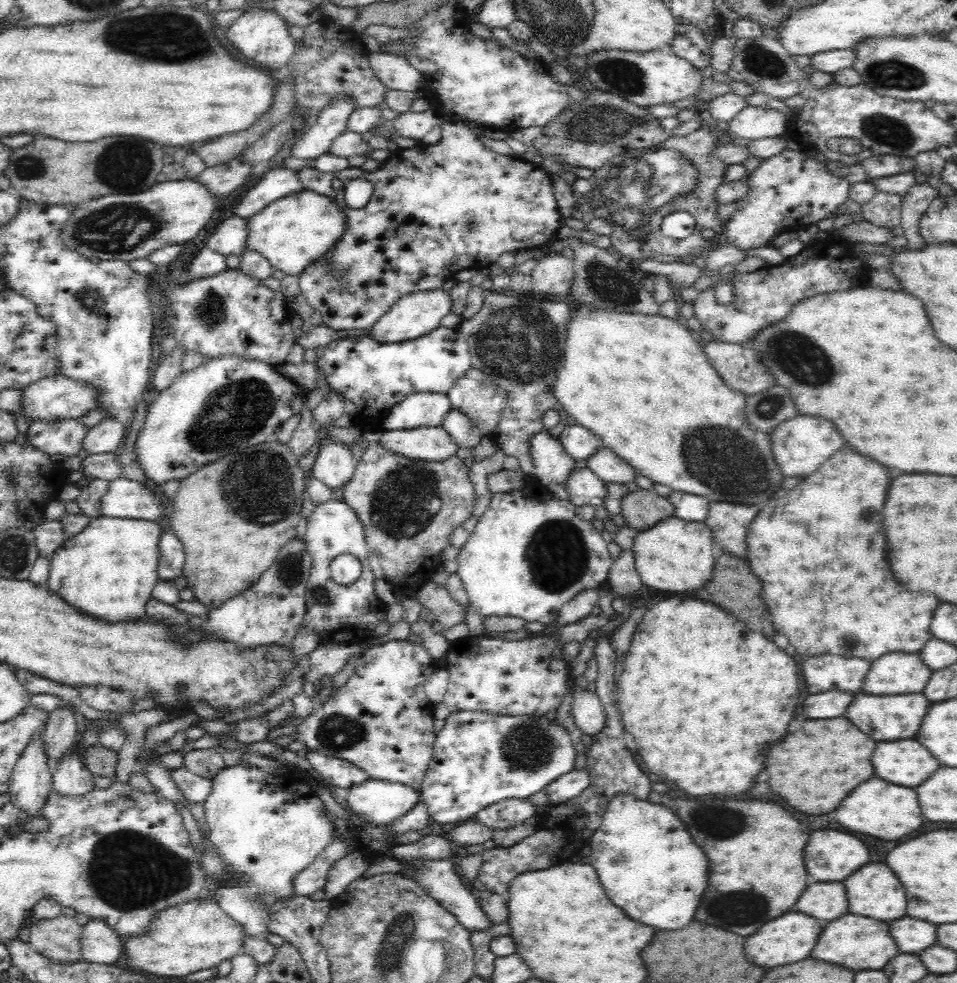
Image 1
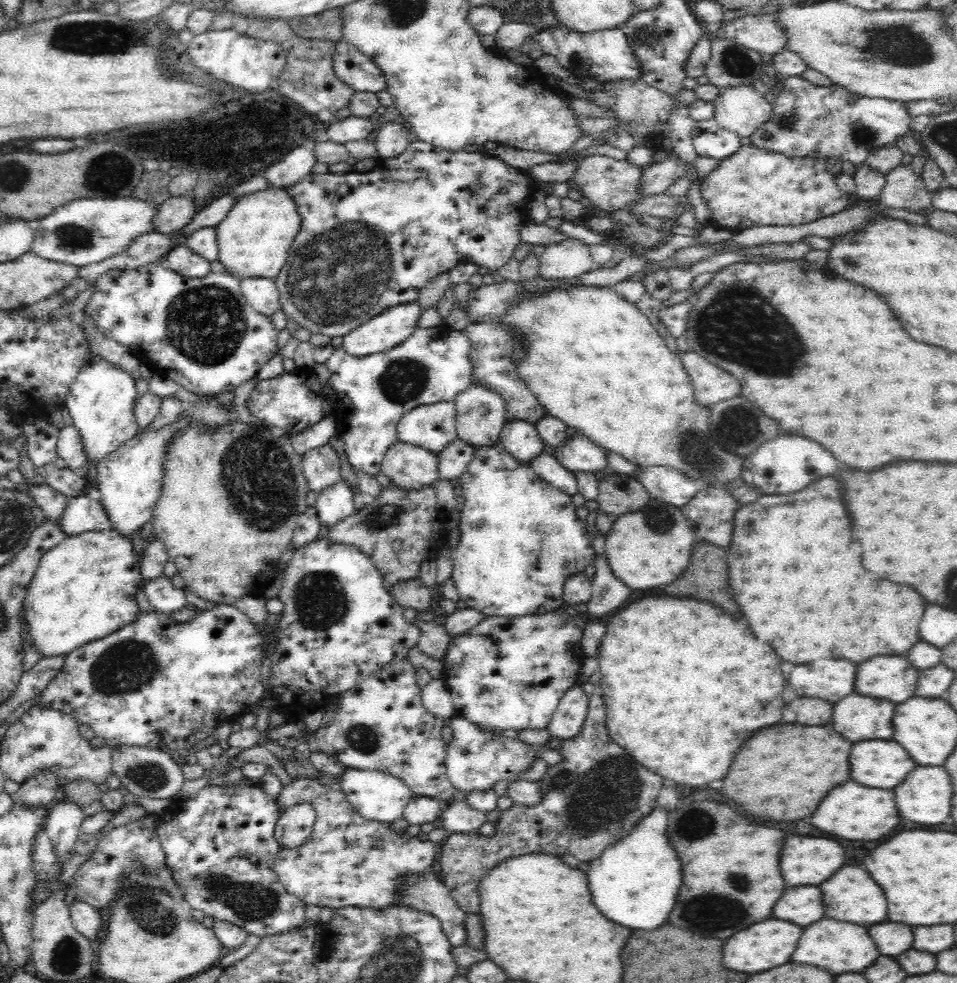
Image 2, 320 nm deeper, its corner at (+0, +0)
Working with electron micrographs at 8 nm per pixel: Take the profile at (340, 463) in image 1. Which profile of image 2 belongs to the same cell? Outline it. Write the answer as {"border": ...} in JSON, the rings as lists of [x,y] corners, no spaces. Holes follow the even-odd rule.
{"border":[[[342,480],[330,488],[325,488],[315,500],[320,525],[330,530],[336,526],[335,524],[354,513],[354,498],[354,494]]]}

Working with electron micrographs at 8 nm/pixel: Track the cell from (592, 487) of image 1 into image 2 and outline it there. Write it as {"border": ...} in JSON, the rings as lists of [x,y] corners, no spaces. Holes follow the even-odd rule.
{"border":[[[542,452],[532,460],[528,460],[528,465],[542,480],[549,482],[562,492],[571,497],[577,493],[574,473],[558,463],[558,459],[554,458],[554,455]]]}

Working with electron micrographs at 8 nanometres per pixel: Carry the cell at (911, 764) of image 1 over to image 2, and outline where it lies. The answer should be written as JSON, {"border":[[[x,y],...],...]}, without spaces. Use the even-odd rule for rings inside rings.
{"border":[[[894,740],[858,742],[850,752],[850,778],[858,784],[892,790],[916,768],[906,750]]]}

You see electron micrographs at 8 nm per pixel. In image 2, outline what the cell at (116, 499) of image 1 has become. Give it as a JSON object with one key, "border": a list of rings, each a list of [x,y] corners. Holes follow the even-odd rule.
{"border":[[[85,494],[67,498],[62,516],[57,524],[66,538],[80,536],[84,532],[104,532],[111,530],[110,519],[98,499],[90,499]]]}

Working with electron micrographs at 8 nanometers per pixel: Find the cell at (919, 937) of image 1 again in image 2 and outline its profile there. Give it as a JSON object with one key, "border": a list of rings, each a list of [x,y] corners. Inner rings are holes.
{"border":[[[874,924],[868,928],[868,934],[882,956],[898,956],[912,946],[912,928],[906,924]]]}

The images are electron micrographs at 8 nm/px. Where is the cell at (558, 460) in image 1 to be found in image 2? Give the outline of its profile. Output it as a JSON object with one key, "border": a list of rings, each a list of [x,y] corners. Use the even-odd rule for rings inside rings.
{"border":[[[526,420],[504,422],[498,434],[498,444],[502,445],[516,460],[524,463],[541,454],[545,445],[538,437],[534,424]]]}

